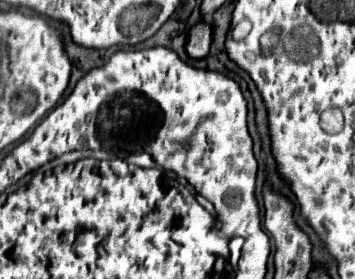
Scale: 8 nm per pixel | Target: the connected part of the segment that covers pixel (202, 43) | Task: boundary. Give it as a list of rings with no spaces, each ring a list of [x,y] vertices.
[[[200,21],[196,23],[190,33],[188,33],[188,41],[186,41],[186,53],[190,59],[202,59],[208,55],[210,51],[210,41],[212,41],[212,29],[208,23]]]

